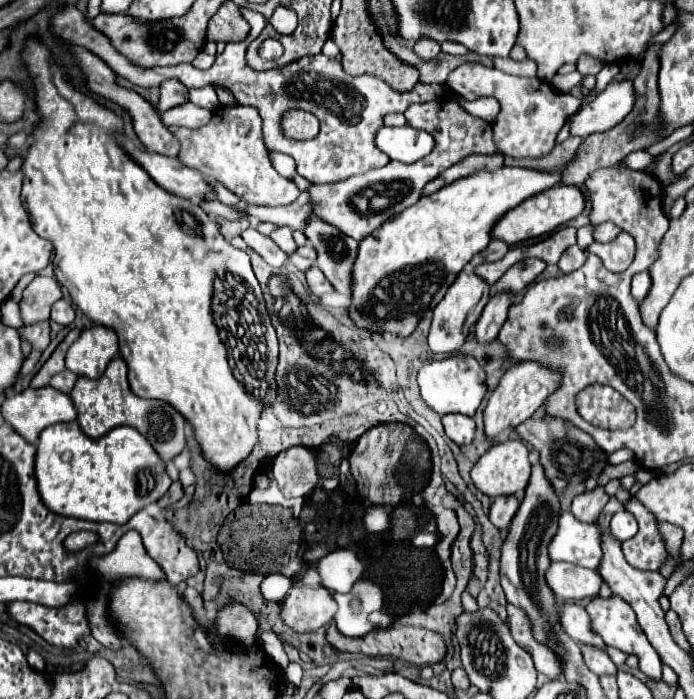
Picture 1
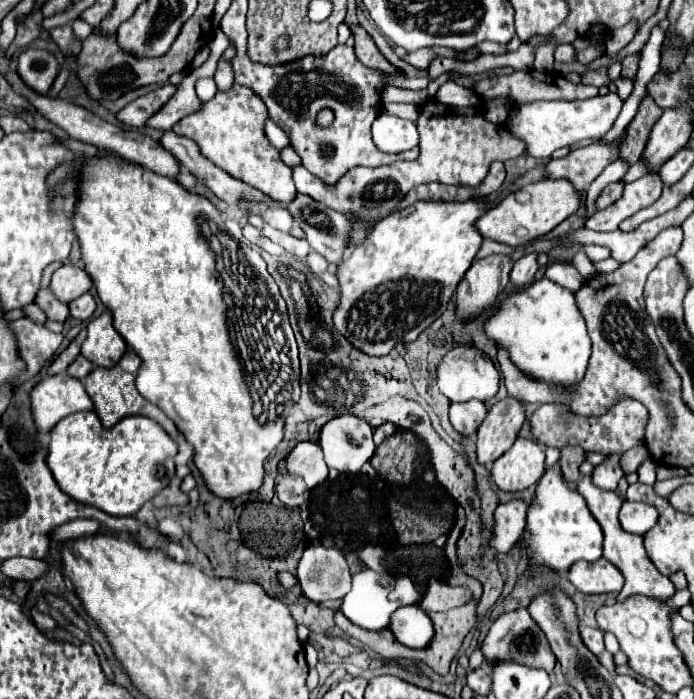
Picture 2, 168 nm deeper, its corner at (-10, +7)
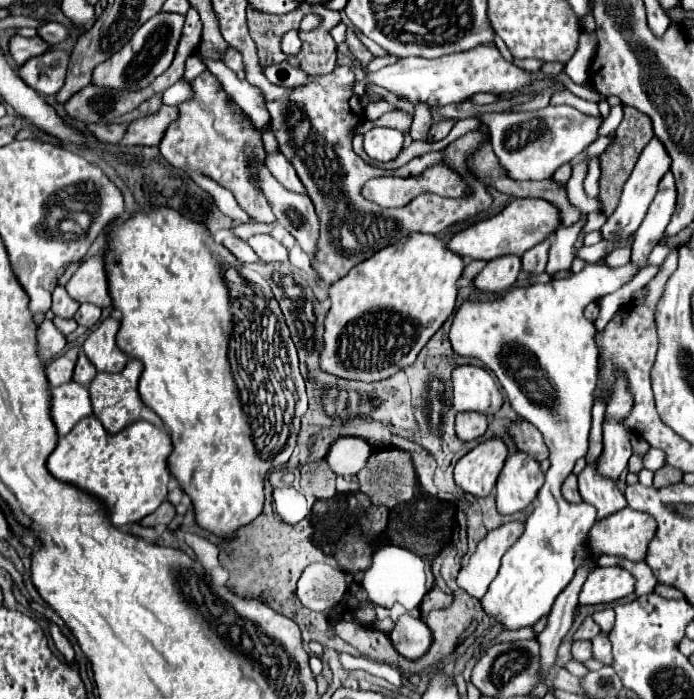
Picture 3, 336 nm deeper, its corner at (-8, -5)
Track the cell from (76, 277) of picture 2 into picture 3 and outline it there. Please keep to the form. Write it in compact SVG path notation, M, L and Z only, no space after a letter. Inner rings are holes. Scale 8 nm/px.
M97 256L97 260L89 258L87 262L83 262L77 268L77 272L71 276L71 280L65 284L65 290L79 304L89 302L89 304L97 304L99 308L109 306L111 298L107 292L107 276L103 268L103 258Z

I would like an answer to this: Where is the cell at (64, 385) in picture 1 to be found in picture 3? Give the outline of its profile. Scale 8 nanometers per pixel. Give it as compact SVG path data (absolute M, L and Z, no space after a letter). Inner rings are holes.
M81 352L79 354L79 360L77 360L77 366L75 366L75 372L73 372L73 382L81 384L81 386L89 386L89 382L95 378L95 374L97 374L95 366Z

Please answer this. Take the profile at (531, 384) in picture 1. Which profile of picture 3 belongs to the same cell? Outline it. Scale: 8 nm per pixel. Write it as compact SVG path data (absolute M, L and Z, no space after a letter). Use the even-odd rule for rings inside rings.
M497 436L487 438L485 442L477 444L455 466L457 486L473 494L475 498L489 496L507 460L507 454L509 454L507 444Z

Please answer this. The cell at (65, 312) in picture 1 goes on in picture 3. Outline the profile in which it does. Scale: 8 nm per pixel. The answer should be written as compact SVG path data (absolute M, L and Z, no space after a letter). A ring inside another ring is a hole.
M81 304L79 310L75 312L75 322L85 326L85 328L91 328L91 326L97 324L99 316L101 316L101 308L99 306L95 306L95 304Z

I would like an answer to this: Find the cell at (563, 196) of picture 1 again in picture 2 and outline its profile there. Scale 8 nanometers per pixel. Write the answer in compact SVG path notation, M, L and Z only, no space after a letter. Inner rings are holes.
M539 180L511 192L495 208L487 210L481 218L475 220L475 228L483 238L507 244L511 248L523 248L533 240L549 234L557 224L571 216L579 208L579 194L567 184L567 180Z

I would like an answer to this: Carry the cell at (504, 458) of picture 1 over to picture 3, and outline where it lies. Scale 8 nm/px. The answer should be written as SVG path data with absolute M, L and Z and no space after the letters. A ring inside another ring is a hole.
M515 452L507 458L497 486L495 500L499 514L515 514L529 506L537 496L545 474L539 468L539 462L525 452Z

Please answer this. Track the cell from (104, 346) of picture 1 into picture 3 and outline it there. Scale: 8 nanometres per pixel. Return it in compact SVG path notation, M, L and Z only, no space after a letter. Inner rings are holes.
M107 318L87 336L83 344L85 356L99 372L109 372L109 374L121 372L129 360L129 356L123 354L115 344L117 330L119 330L119 320Z

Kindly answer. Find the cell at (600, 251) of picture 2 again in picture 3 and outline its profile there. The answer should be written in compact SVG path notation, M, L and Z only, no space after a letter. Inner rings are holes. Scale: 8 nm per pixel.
M631 248L615 250L615 252L611 252L609 256L603 258L603 262L605 262L607 266L623 266L623 264L627 264L629 260L631 260Z

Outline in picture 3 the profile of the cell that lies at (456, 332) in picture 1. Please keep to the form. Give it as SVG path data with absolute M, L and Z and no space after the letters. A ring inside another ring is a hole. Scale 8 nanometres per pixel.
M517 256L495 258L495 260L487 262L487 266L475 276L473 286L481 292L501 294L513 286L519 270L521 270L521 258L517 258Z

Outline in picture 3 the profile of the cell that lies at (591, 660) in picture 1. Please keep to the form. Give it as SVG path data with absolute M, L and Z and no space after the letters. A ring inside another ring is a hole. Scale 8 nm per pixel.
M577 640L573 642L573 658L577 662L587 662L593 658L593 650L591 650L591 642L589 640Z

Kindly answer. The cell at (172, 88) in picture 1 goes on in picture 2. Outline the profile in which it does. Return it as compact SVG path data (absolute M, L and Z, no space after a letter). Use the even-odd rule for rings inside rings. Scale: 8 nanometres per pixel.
M165 84L133 102L129 102L123 110L117 112L117 120L131 126L131 128L141 128L145 126L145 122L173 96L175 86L173 84Z

